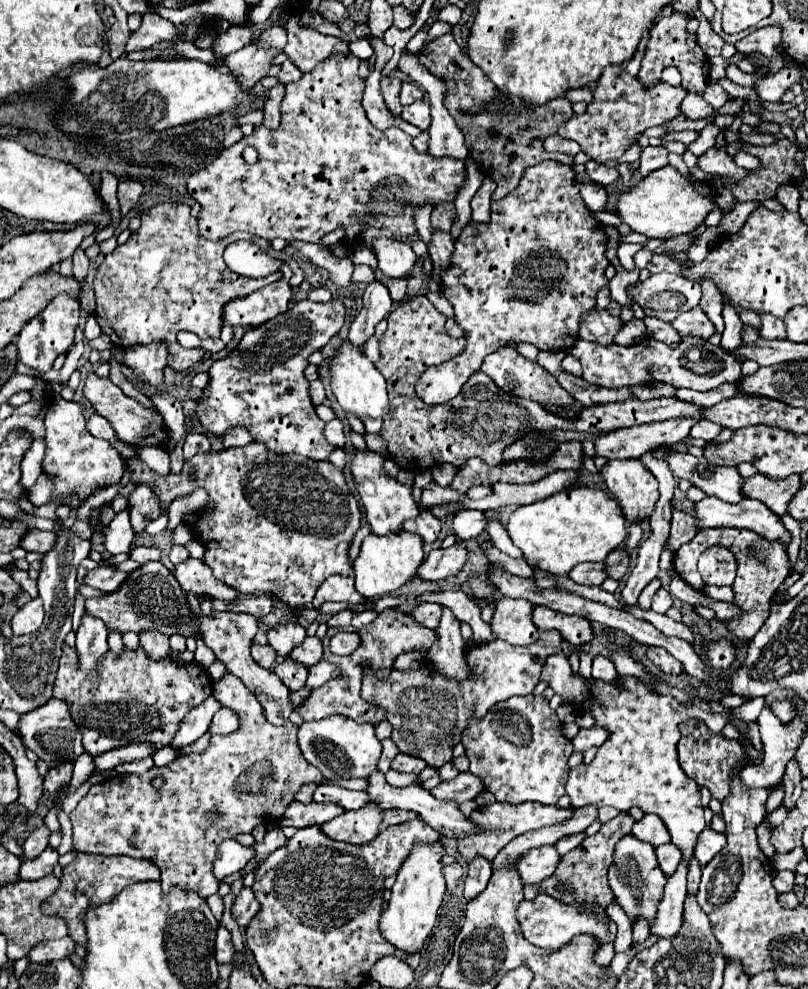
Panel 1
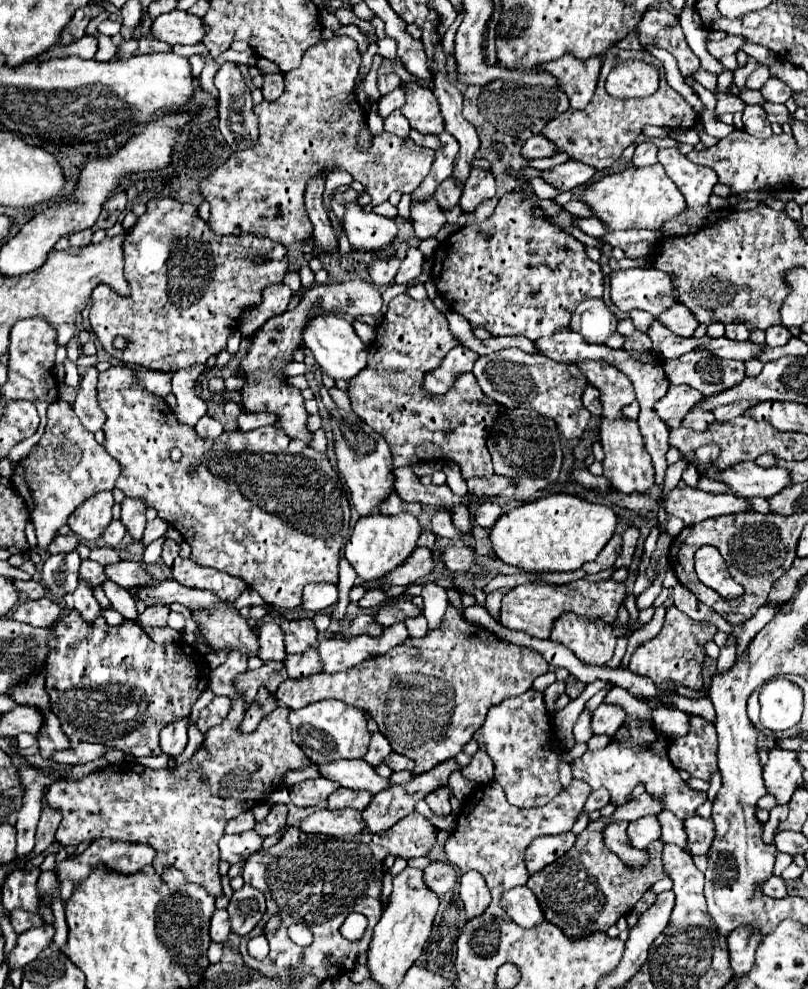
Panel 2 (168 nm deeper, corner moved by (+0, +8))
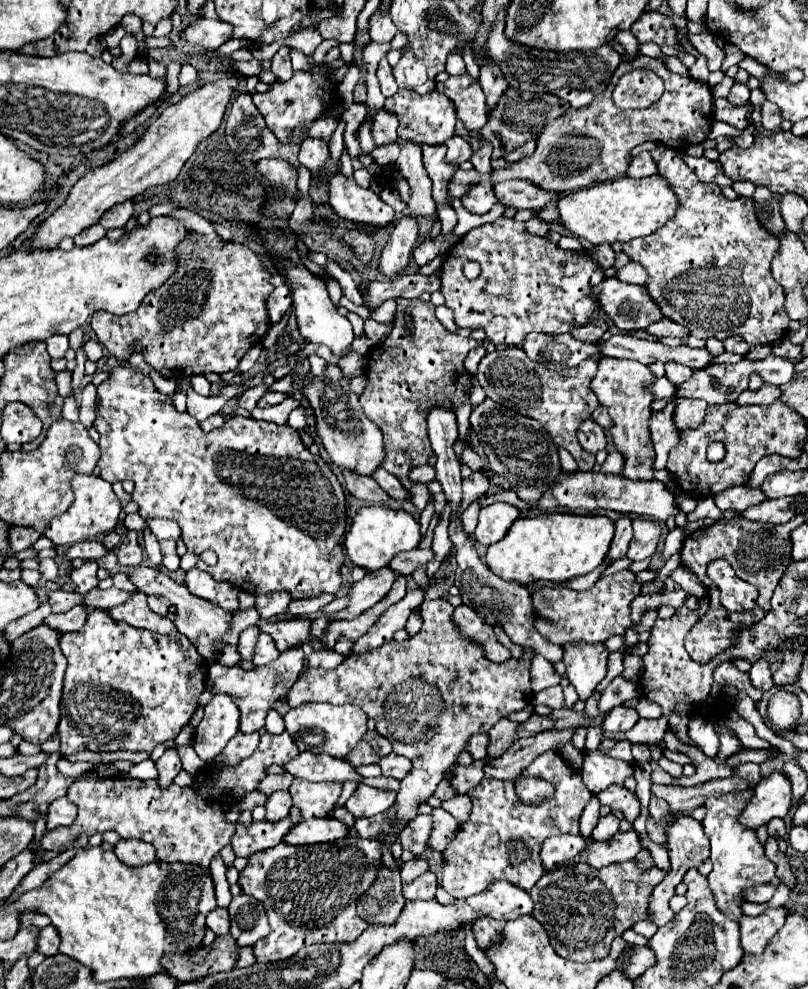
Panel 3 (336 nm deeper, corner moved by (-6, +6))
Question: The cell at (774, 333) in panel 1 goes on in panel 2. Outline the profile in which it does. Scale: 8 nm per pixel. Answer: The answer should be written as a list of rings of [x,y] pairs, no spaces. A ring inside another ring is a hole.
[[[775,325],[771,329],[767,329],[767,345],[769,347],[781,347],[791,339],[791,333],[787,331],[787,327],[783,325]]]

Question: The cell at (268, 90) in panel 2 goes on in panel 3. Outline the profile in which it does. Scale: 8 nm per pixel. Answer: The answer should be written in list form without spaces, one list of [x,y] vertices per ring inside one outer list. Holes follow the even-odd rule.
[[[281,47],[281,49],[275,53],[273,61],[271,61],[271,73],[275,73],[277,81],[281,81],[281,83],[283,83],[283,81],[289,81],[291,75],[293,75],[289,51],[291,51],[289,47]]]

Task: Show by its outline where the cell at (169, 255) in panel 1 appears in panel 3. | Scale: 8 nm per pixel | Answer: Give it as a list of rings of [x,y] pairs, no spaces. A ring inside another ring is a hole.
[[[179,207],[179,209],[171,211],[169,217],[183,221],[185,227],[187,227],[187,235],[185,235],[185,239],[177,245],[179,249],[175,249],[175,257],[179,259],[179,261],[177,261],[177,267],[175,267],[175,273],[173,273],[173,275],[171,275],[159,289],[155,289],[155,291],[151,291],[149,295],[145,295],[145,299],[143,299],[143,303],[139,305],[137,311],[133,311],[133,313],[129,313],[129,315],[113,315],[113,313],[107,313],[107,311],[95,311],[95,313],[93,313],[93,319],[91,319],[91,327],[93,327],[93,331],[95,331],[99,343],[101,343],[101,345],[103,345],[115,359],[119,359],[119,361],[127,361],[127,359],[129,359],[129,355],[131,355],[131,353],[129,353],[129,345],[131,345],[135,339],[141,341],[141,343],[143,343],[143,357],[145,357],[145,363],[149,363],[149,365],[151,365],[155,371],[159,371],[163,377],[183,379],[183,377],[191,377],[191,375],[227,373],[227,371],[233,371],[233,369],[237,369],[237,365],[239,365],[239,361],[243,359],[245,351],[247,351],[253,343],[259,343],[259,341],[265,337],[267,329],[269,329],[269,327],[267,327],[267,303],[265,303],[265,301],[267,301],[267,295],[271,295],[273,289],[275,289],[275,287],[269,283],[271,273],[265,269],[263,259],[261,259],[259,253],[251,251],[247,245],[233,243],[233,241],[223,241],[223,239],[215,233],[211,221],[205,219],[205,217],[201,217],[199,213],[189,211],[189,209],[181,209],[181,207]]]

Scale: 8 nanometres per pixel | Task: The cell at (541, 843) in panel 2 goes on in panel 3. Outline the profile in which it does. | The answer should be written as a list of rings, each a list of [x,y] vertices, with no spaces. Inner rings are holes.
[[[557,835],[549,837],[541,845],[541,863],[545,869],[555,869],[557,865],[577,857],[587,847],[581,835]]]

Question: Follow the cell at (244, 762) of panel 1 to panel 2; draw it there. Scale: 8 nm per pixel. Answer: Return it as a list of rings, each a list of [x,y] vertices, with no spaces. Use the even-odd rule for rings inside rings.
[[[231,651],[227,655],[227,661],[213,669],[209,675],[209,687],[213,689],[215,695],[227,695],[233,699],[233,707],[223,721],[223,725],[217,725],[209,729],[203,747],[185,763],[175,767],[173,771],[169,769],[159,769],[153,771],[149,767],[141,767],[135,761],[123,761],[117,765],[107,765],[105,769],[99,769],[95,773],[89,773],[83,779],[77,781],[55,781],[51,783],[47,791],[47,803],[53,809],[59,809],[63,813],[63,819],[59,823],[59,829],[55,833],[55,841],[61,845],[79,845],[81,841],[91,841],[91,839],[117,839],[117,841],[131,841],[131,843],[147,843],[151,845],[157,855],[153,861],[153,867],[157,873],[161,873],[165,867],[177,867],[181,869],[189,881],[195,881],[201,885],[207,893],[213,897],[219,897],[223,893],[221,889],[221,875],[217,871],[219,863],[219,839],[225,835],[225,825],[229,819],[237,817],[243,811],[253,809],[255,805],[263,803],[265,797],[277,789],[277,785],[283,781],[283,775],[291,769],[303,769],[309,765],[309,757],[297,747],[291,739],[291,727],[287,721],[289,709],[287,707],[277,707],[269,717],[263,717],[257,731],[251,735],[243,735],[237,731],[245,707],[241,701],[241,695],[233,687],[233,679],[247,671],[247,659],[249,655]]]

